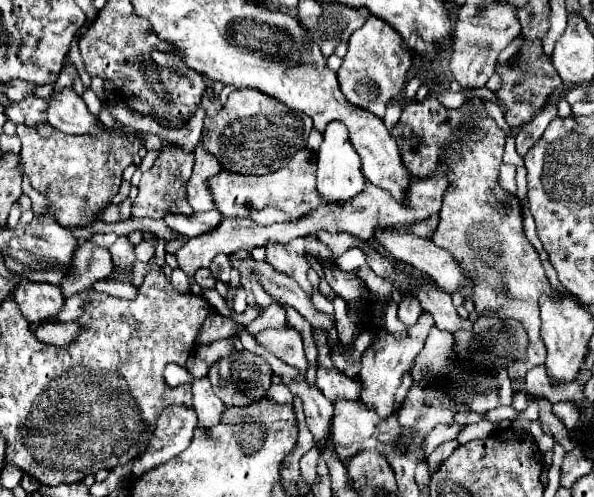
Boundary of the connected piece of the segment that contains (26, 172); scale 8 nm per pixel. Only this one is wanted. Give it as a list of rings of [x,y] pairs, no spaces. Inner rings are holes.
[[[40,124],[36,128],[30,126],[18,126],[16,130],[18,138],[22,140],[22,150],[20,150],[20,174],[30,180],[30,186],[44,194],[48,198],[48,210],[44,212],[46,216],[52,216],[60,226],[64,228],[84,228],[86,224],[98,222],[98,214],[110,204],[112,196],[118,194],[120,182],[122,182],[122,170],[132,164],[134,154],[144,146],[144,142],[138,138],[136,132],[124,136],[122,134],[122,124],[116,124],[116,132],[104,132],[100,138],[90,138],[90,136],[72,136],[64,134],[48,124]]]

